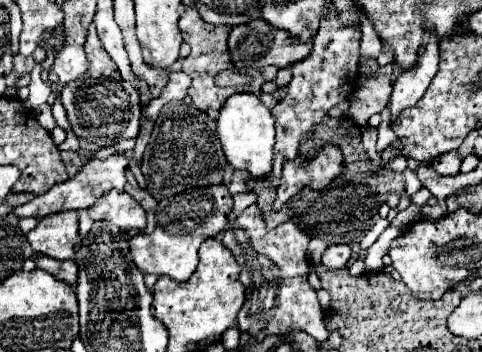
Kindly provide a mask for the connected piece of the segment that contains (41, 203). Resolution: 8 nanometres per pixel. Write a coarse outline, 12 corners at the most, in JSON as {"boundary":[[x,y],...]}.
{"boundary":[[124,153],[88,159],[74,177],[16,207],[18,217],[88,209],[124,191]]}

